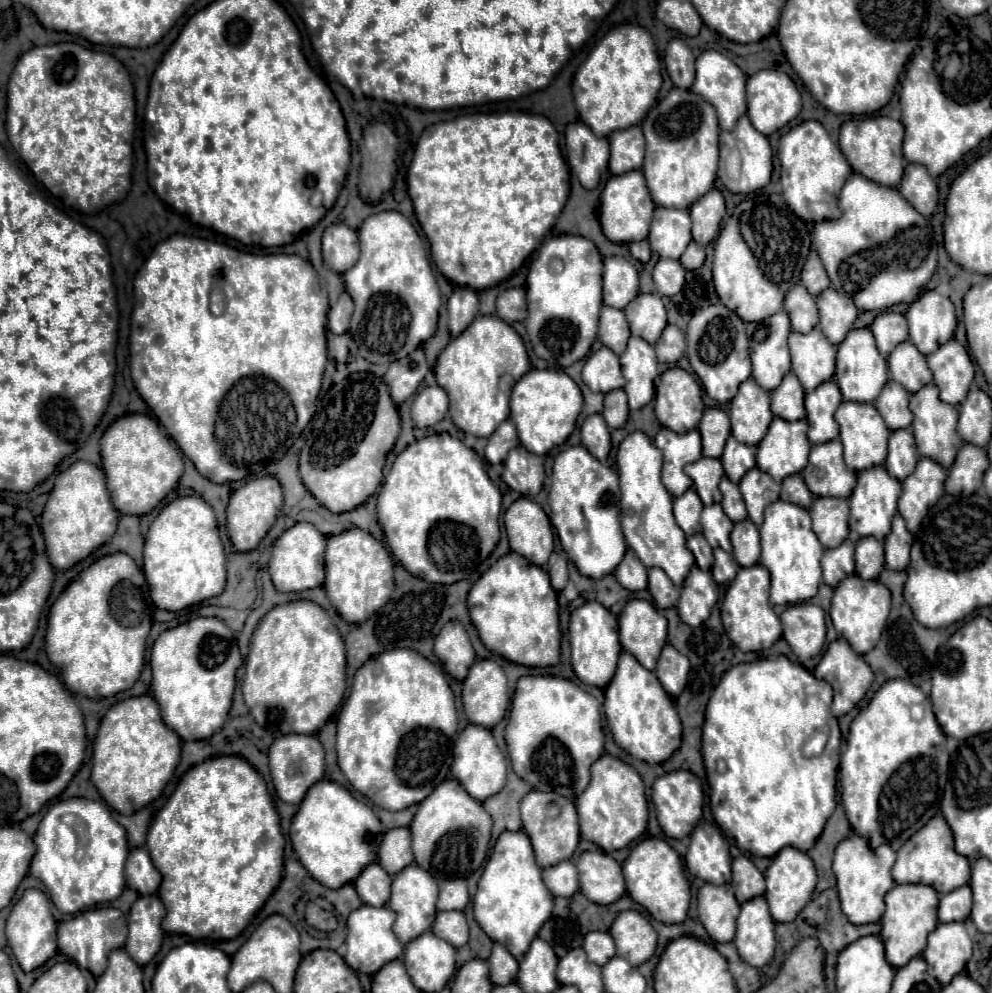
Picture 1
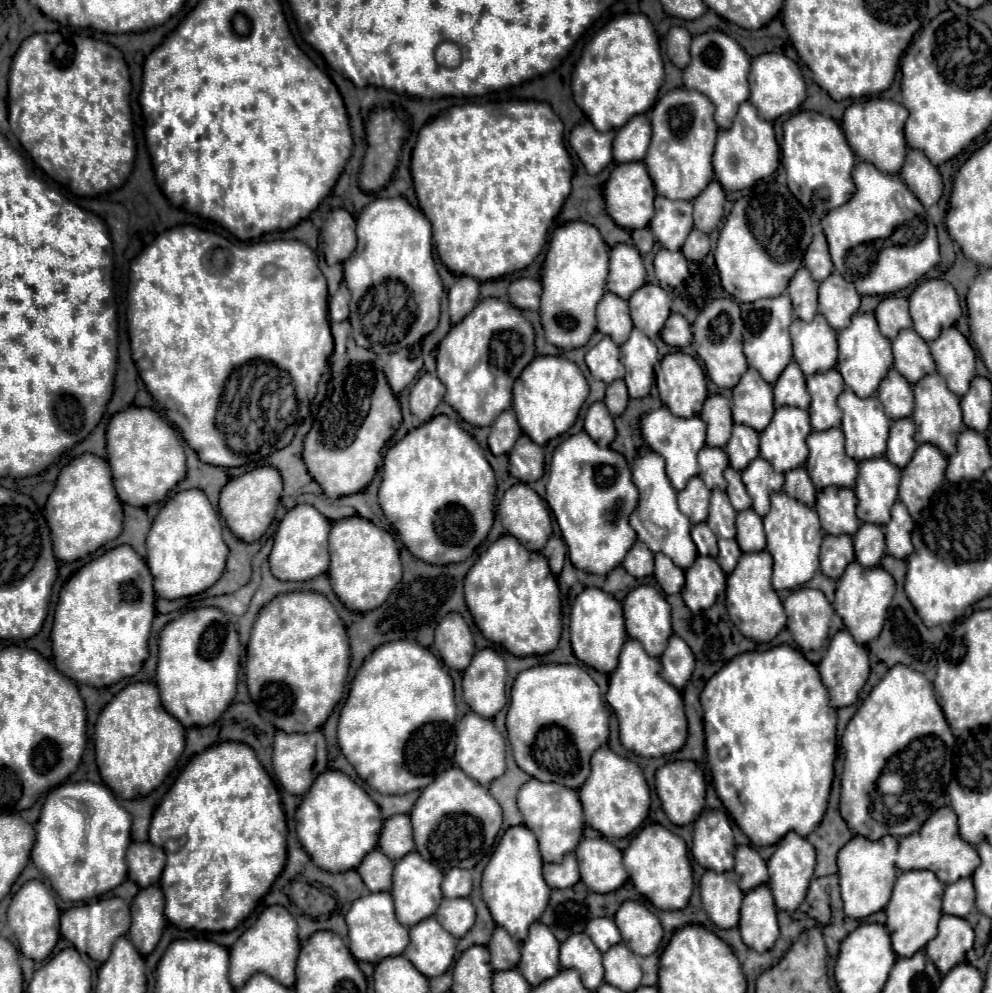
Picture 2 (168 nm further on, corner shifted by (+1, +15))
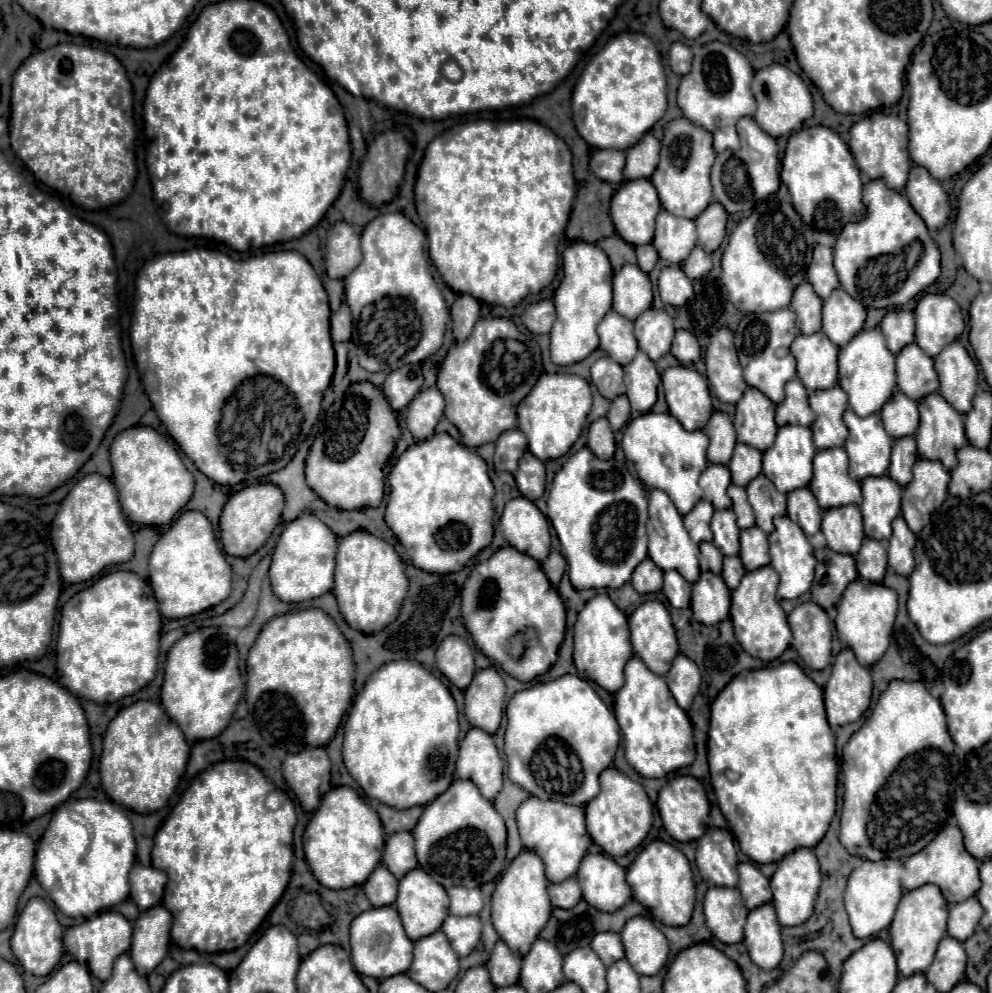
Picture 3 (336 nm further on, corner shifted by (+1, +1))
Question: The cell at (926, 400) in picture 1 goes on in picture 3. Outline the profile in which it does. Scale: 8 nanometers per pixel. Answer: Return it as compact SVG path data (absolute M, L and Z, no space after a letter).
M936 392L928 398L920 400L920 428L916 432L918 442L918 454L928 460L940 460L946 470L952 470L956 466L956 452L966 446L966 434L964 434L964 416L958 410L952 410L948 402Z

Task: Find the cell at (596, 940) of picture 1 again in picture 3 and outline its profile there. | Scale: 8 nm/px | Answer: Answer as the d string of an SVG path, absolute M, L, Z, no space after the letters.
M600 932L600 934L596 934L590 946L600 956L604 966L612 966L614 962L624 958L624 946L620 942L620 934L616 934L616 932Z

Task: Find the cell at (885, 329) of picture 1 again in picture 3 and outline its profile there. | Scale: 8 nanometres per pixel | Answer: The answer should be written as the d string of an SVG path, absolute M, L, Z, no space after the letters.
M892 310L884 316L880 324L890 352L898 354L904 346L914 342L914 312L910 310Z

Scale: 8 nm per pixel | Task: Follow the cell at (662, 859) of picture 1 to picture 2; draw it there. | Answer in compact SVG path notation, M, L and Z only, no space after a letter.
M662 824L644 826L624 850L624 868L636 890L660 910L680 910L688 904L694 880L686 842Z

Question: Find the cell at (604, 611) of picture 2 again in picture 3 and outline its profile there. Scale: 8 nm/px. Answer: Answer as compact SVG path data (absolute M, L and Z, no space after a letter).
M598 594L586 602L574 626L574 664L578 672L604 690L618 692L624 686L624 664L632 654L628 616L606 594Z

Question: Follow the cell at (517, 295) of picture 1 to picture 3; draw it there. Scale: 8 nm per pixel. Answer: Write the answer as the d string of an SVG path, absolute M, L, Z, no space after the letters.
M552 300L532 302L522 316L524 326L534 334L548 334L552 330L554 320L556 320L556 310Z

